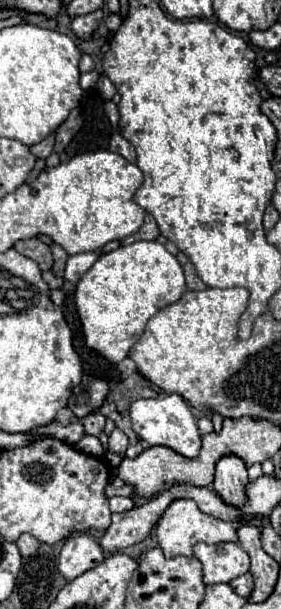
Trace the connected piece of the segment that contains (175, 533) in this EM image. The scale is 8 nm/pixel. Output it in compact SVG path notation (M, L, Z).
M178 498L174 500L166 512L160 516L158 524L156 524L156 536L158 536L158 544L164 552L166 558L172 556L192 556L192 548L198 542L206 542L206 544L220 544L220 542L238 542L238 528L242 524L248 526L256 526L258 530L262 530L262 518L260 516L252 516L252 518L242 518L238 522L224 522L220 518L214 518L210 514L204 514L198 504L194 500L184 500Z

